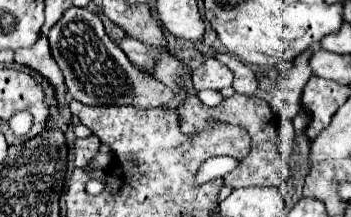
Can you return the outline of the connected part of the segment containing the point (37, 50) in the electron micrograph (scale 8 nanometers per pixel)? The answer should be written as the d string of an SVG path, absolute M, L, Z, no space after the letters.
M40 37L36 41L36 45L30 47L30 49L18 49L16 51L16 63L26 65L26 67L34 69L36 73L40 73L42 77L46 77L48 83L54 87L58 107L64 107L66 105L64 77L62 77L60 67L56 65L56 61L50 55L50 47L48 47L48 39L46 37Z

